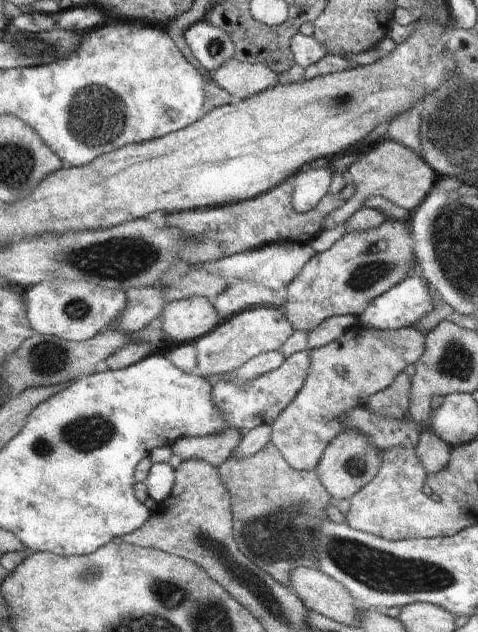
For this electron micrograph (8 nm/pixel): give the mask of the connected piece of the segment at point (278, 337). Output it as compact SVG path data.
M257 306L238 313L231 319L222 321L207 337L193 342L198 353L196 374L203 378L230 374L259 353L278 351L293 332L291 323L279 307Z

